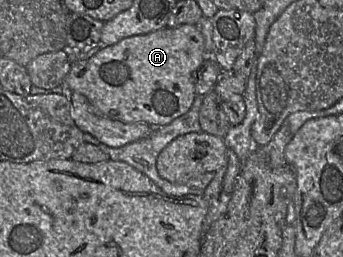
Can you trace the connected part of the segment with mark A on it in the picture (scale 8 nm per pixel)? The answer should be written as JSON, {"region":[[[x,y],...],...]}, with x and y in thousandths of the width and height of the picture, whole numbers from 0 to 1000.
{"region":[[[536,93],[312,179],[248,237],[207,249],[181,331],[245,370],[283,436],[327,467],[472,494],[560,416],[569,284],[601,230],[598,160],[577,101]]]}

